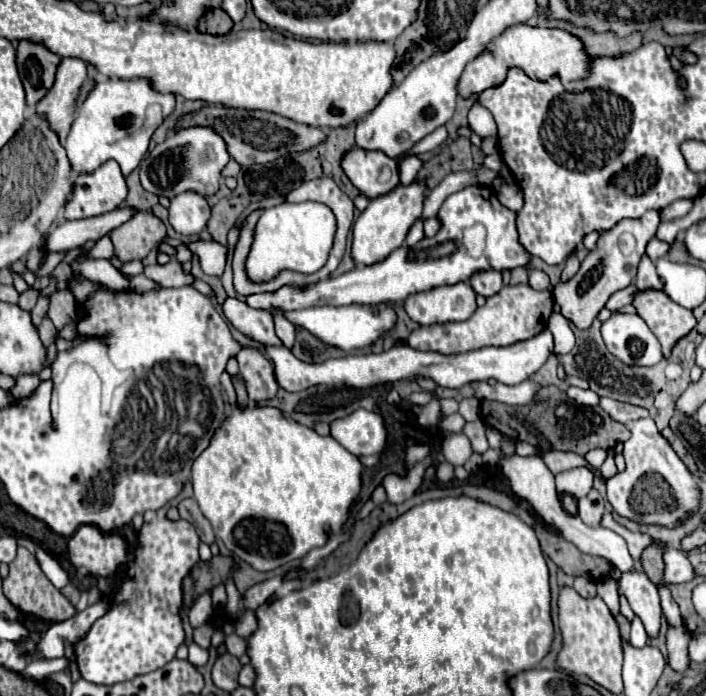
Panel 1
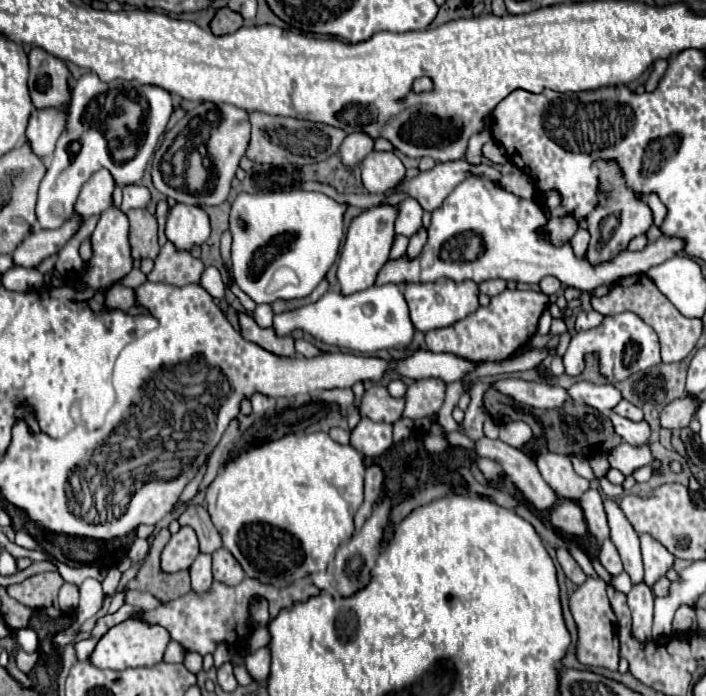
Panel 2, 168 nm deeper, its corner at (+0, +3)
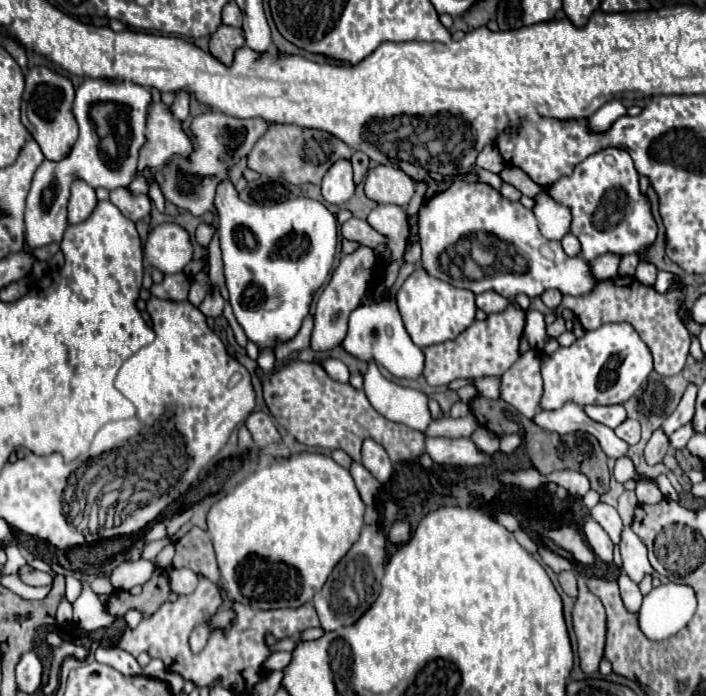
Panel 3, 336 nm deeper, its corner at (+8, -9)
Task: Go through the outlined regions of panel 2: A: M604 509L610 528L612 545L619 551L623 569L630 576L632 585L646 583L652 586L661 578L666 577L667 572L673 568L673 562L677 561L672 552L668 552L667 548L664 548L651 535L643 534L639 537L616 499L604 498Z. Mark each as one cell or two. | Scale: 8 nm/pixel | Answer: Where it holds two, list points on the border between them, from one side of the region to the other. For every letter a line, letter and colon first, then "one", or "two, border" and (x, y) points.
A: two, border (640, 537), (639, 552), (642, 558), (644, 582)

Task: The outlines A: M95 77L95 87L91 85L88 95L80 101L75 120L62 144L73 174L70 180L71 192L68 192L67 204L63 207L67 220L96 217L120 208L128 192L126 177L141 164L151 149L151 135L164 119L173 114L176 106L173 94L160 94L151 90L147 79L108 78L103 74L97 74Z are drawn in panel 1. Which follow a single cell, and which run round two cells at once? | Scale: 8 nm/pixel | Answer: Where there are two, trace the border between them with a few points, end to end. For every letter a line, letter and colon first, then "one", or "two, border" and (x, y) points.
A: two, border (73, 175), (89, 173), (101, 163), (113, 159), (125, 178)

